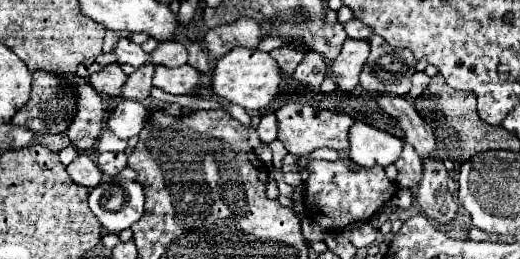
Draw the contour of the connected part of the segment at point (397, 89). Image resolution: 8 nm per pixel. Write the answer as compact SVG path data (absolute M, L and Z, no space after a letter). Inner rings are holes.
M371 37L371 55L361 71L361 85L365 91L407 95L411 89L411 77L415 73L417 59L409 49L391 47L385 39ZM365 75L371 75L373 81L365 81Z

